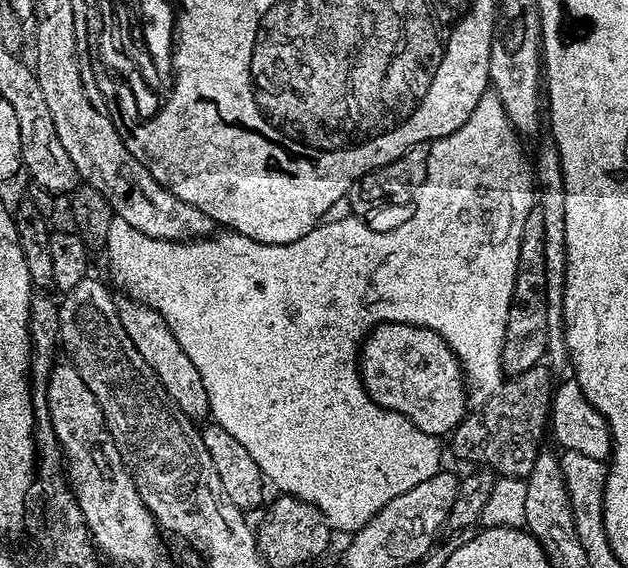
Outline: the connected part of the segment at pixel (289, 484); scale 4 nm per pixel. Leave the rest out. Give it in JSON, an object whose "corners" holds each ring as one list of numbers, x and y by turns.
{"corners":[[486,93,479,97,479,105,471,109,471,117,467,117,467,121,459,125,455,133,428,144,427,178,412,208,413,216,406,223,399,224,394,231,376,231,363,220,350,217,330,223,322,222,313,227,311,233,299,237,299,241,291,241,287,245,260,243,236,233,221,233,221,236,218,234,216,237,176,243,147,237,147,233,139,233,139,229,131,229,127,221,114,217,111,229,107,229,103,251,104,254,109,254,109,267,113,270,114,281,122,283,129,290,126,291,128,298,136,299,139,303,148,303,163,317,163,321,167,321,171,333,175,333,175,341,183,345,183,353,191,357,195,369,199,369,199,377,203,377,203,389,207,389,212,422,227,429,227,433,231,433,231,437,235,437,235,441,239,441,239,445,243,445,243,449,247,449,247,453,255,457,255,465,259,465,266,480,272,486,274,483,278,487,276,490,286,495,296,495,310,501,333,499,333,511,339,522,360,525,371,521,371,517,375,517,375,513,379,513,379,509,383,509,387,501,399,497,399,493,407,493,405,418,374,403,361,383,359,356,361,345,369,332,380,323,410,323,426,327,440,335,449,335,449,339,481,339,481,347,489,347,489,371,493,371,493,383,501,383,497,379,497,373,501,370,505,326,513,300,521,238,527,217,535,210,535,171,531,166,530,156,529,159,525,156,520,141,522,142,499,97,495,93]]}

